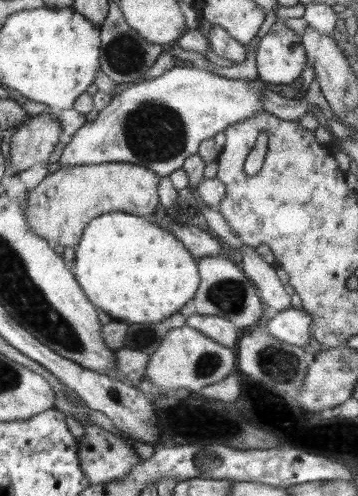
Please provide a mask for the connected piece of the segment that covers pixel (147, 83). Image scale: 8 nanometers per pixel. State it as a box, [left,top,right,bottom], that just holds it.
[57,66,269,177]

